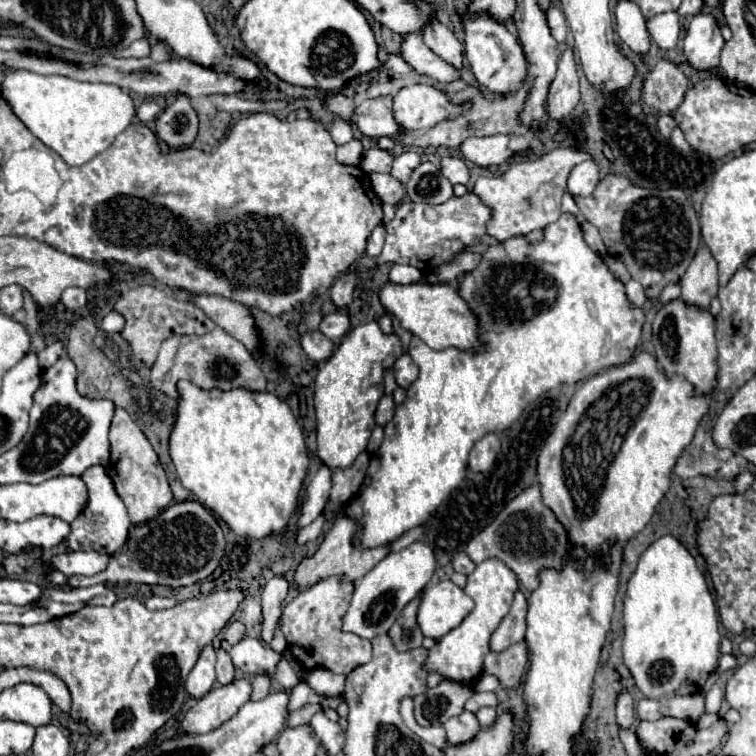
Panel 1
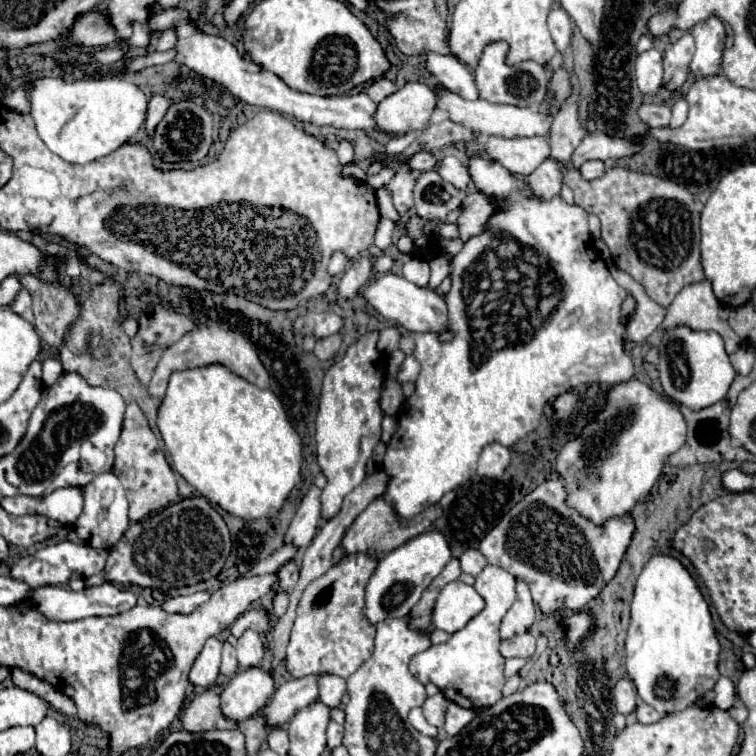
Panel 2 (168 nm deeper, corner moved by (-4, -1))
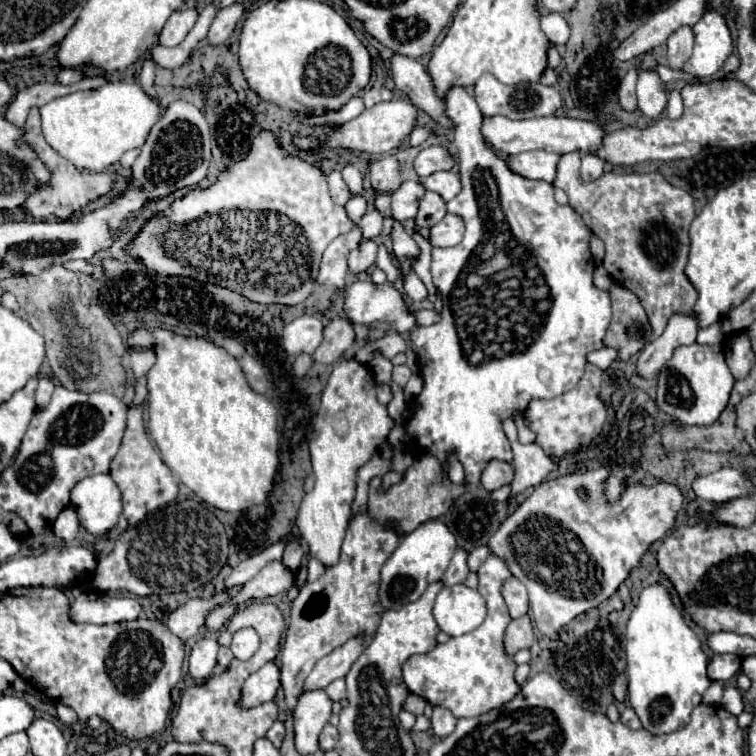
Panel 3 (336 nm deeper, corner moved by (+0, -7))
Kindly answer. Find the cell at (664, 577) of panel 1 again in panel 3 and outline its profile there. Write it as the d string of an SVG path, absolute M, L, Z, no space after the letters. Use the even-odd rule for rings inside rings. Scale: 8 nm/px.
M651 584L639 592L639 602L627 624L627 680L629 702L635 708L643 728L651 734L667 734L683 728L695 704L701 704L711 680L707 678L707 654L701 640L685 624L663 584Z

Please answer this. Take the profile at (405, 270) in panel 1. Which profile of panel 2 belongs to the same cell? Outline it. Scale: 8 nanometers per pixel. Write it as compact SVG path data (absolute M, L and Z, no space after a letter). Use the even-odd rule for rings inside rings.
M411 258L409 262L403 264L403 276L417 284L417 286L427 286L429 282L429 264L421 258Z

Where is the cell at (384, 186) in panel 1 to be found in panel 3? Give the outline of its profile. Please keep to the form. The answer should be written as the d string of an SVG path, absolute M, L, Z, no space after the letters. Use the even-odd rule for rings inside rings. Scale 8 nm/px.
M407 180L403 182L393 194L393 218L397 218L399 222L407 220L407 218L415 218L417 214L417 206L419 206L419 198L423 196L423 186L419 182Z

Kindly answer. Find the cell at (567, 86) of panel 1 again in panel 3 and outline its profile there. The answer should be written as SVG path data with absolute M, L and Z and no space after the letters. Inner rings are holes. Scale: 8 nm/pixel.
M579 150L563 154L557 164L557 178L553 186L565 190L569 206L579 212L589 230L605 242L605 270L617 284L625 286L639 298L651 322L653 334L659 336L675 312L691 314L697 302L697 290L685 274L689 260L689 226L695 218L693 198L685 190L671 186L659 172L607 172L603 174L603 180L583 182L579 166Z

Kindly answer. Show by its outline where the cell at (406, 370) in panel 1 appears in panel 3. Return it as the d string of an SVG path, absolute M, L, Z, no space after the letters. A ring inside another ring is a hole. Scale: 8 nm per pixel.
M401 364L401 366L395 366L395 368L393 368L393 382L395 382L395 384L405 386L409 378L411 378L411 370L409 370L407 364Z

